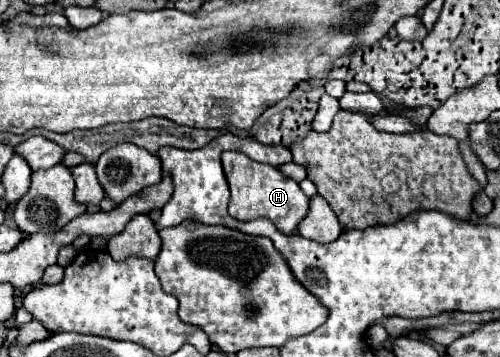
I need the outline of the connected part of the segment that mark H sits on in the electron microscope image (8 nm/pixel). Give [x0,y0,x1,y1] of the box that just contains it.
[222,151,310,235]

